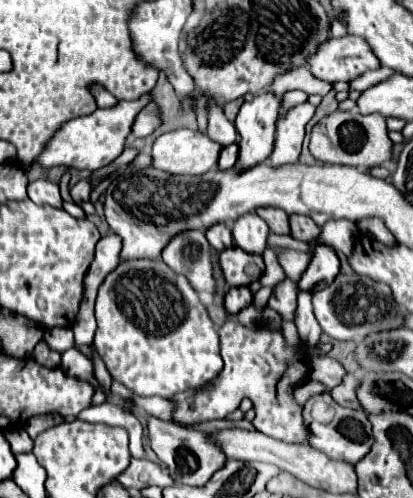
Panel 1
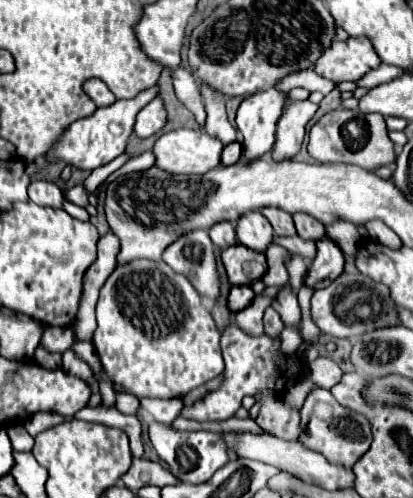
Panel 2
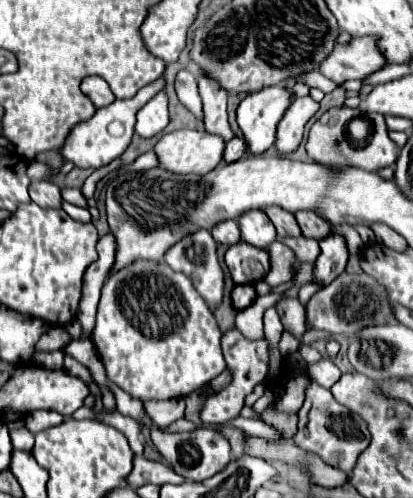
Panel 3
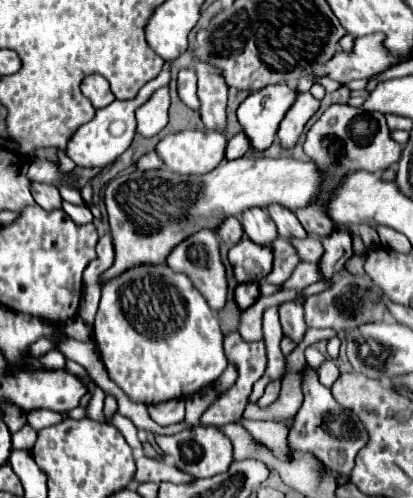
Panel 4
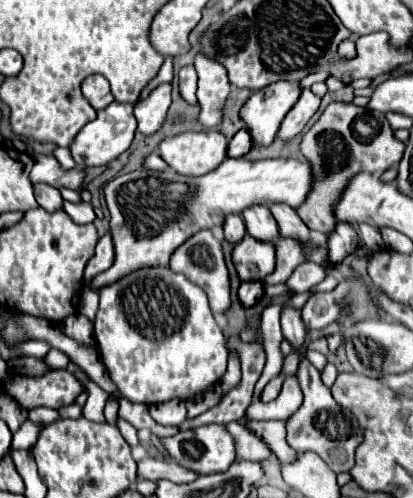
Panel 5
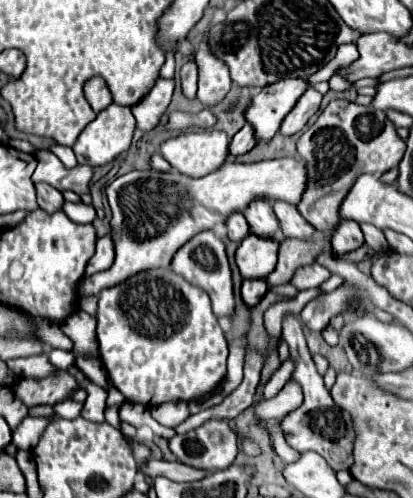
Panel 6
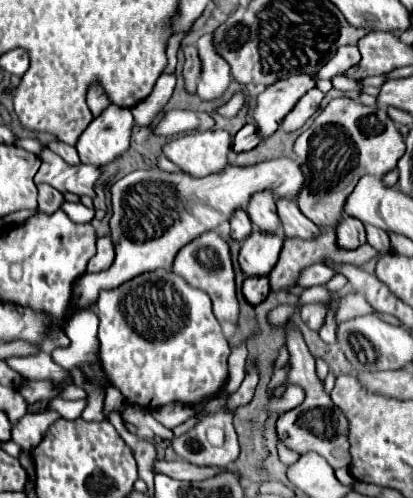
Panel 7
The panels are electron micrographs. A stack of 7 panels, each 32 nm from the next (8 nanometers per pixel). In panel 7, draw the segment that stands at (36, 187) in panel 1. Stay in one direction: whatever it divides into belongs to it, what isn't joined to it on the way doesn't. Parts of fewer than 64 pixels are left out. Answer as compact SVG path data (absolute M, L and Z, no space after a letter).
M38 184L38 212L52 214L60 208L62 202L64 202L64 196L56 192L56 188L52 188L50 184Z

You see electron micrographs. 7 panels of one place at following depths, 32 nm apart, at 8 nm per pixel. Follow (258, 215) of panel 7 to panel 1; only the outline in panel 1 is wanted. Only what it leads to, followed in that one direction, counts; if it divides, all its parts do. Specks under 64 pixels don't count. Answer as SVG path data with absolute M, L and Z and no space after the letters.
M256 212L240 216L232 226L234 246L244 248L248 252L260 252L262 254L268 246L266 244L268 234L270 234L268 224Z

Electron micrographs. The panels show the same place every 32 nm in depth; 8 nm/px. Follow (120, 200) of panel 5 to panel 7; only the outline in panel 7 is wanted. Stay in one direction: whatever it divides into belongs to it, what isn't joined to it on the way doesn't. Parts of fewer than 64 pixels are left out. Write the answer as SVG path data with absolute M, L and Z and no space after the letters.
M278 158L278 160L268 160L268 162L260 162L254 166L228 166L224 172L218 174L210 174L204 178L192 178L188 174L174 174L174 172L164 172L164 170L136 170L128 176L124 176L122 180L118 180L112 186L112 208L114 208L114 216L110 218L110 228L112 228L112 242L114 242L114 250L116 250L116 258L112 262L110 268L102 270L102 272L94 272L94 274L82 274L76 282L78 286L74 286L74 294L72 294L72 302L68 308L66 318L72 318L72 314L76 314L78 310L86 310L92 304L96 304L100 290L112 290L128 280L132 280L134 276L140 276L144 272L152 272L158 268L170 270L172 262L176 258L176 252L186 246L188 242L192 242L196 236L214 230L216 226L220 226L222 222L230 220L232 214L236 212L236 208L246 208L246 202L250 200L250 196L254 192L260 192L264 188L272 188L272 192L276 192L278 198L296 198L296 192L300 192L302 188L302 170L300 166L290 160L290 158Z

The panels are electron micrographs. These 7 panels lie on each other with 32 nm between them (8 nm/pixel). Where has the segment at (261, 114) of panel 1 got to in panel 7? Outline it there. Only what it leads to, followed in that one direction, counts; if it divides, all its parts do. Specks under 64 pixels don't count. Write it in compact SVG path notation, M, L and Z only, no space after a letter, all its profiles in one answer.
M298 74L286 80L278 80L276 84L268 86L262 94L258 94L258 104L252 112L252 118L260 128L260 134L264 138L272 136L278 130L282 118L314 86L316 80L312 74Z

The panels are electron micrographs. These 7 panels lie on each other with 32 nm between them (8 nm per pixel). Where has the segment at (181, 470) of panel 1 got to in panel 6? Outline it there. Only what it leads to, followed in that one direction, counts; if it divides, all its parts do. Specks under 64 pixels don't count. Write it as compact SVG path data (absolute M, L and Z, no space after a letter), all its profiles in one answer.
M214 418L196 430L174 436L170 440L170 450L184 464L216 472L226 470L234 462L238 444L230 420Z

